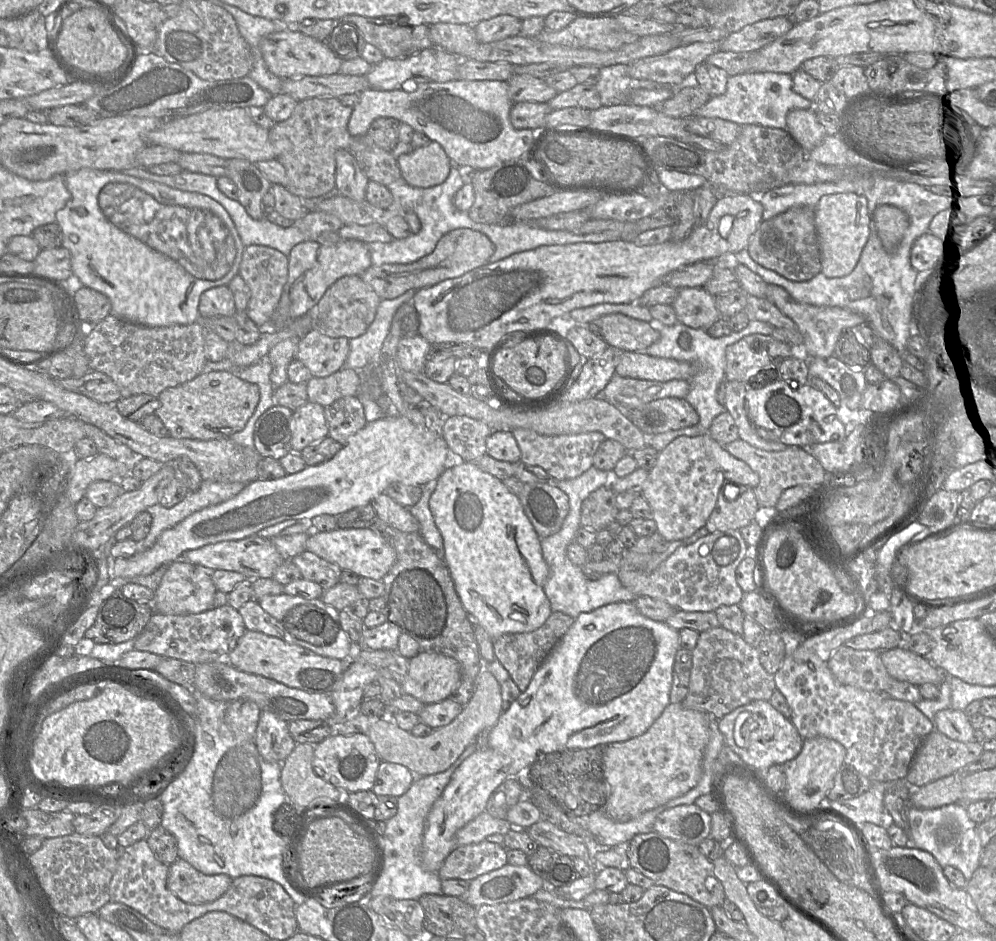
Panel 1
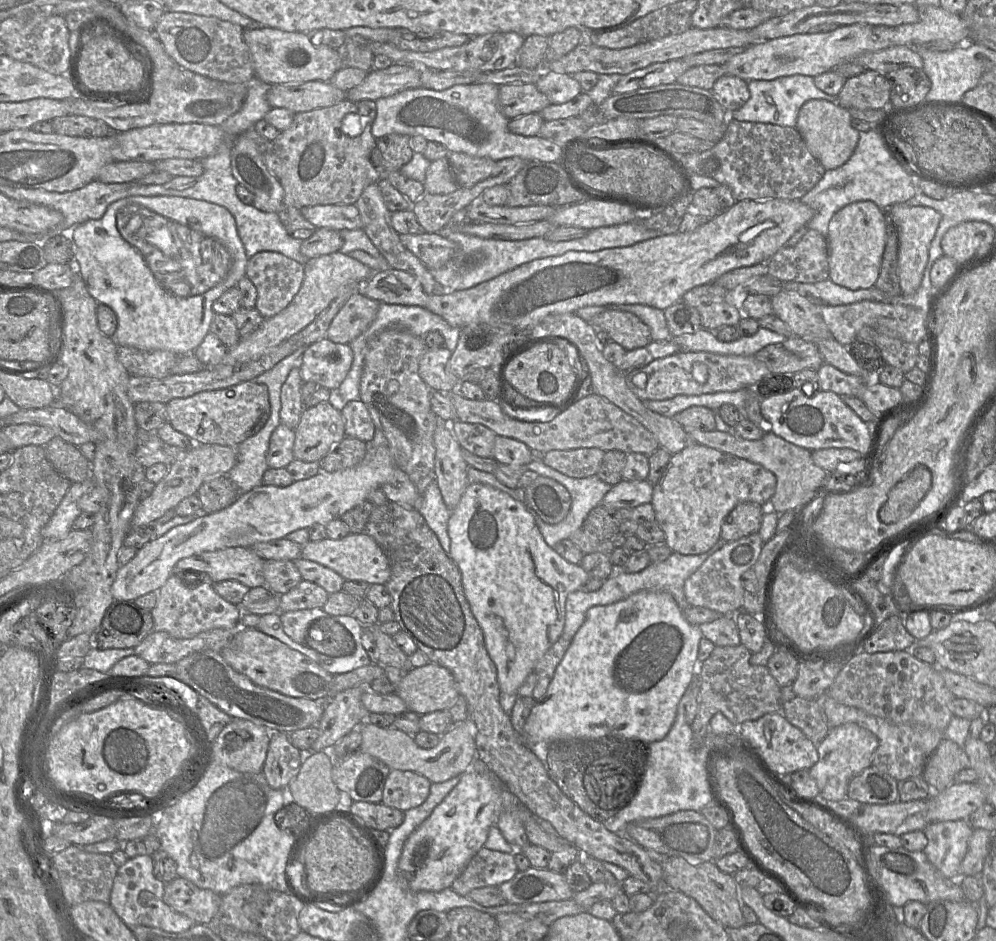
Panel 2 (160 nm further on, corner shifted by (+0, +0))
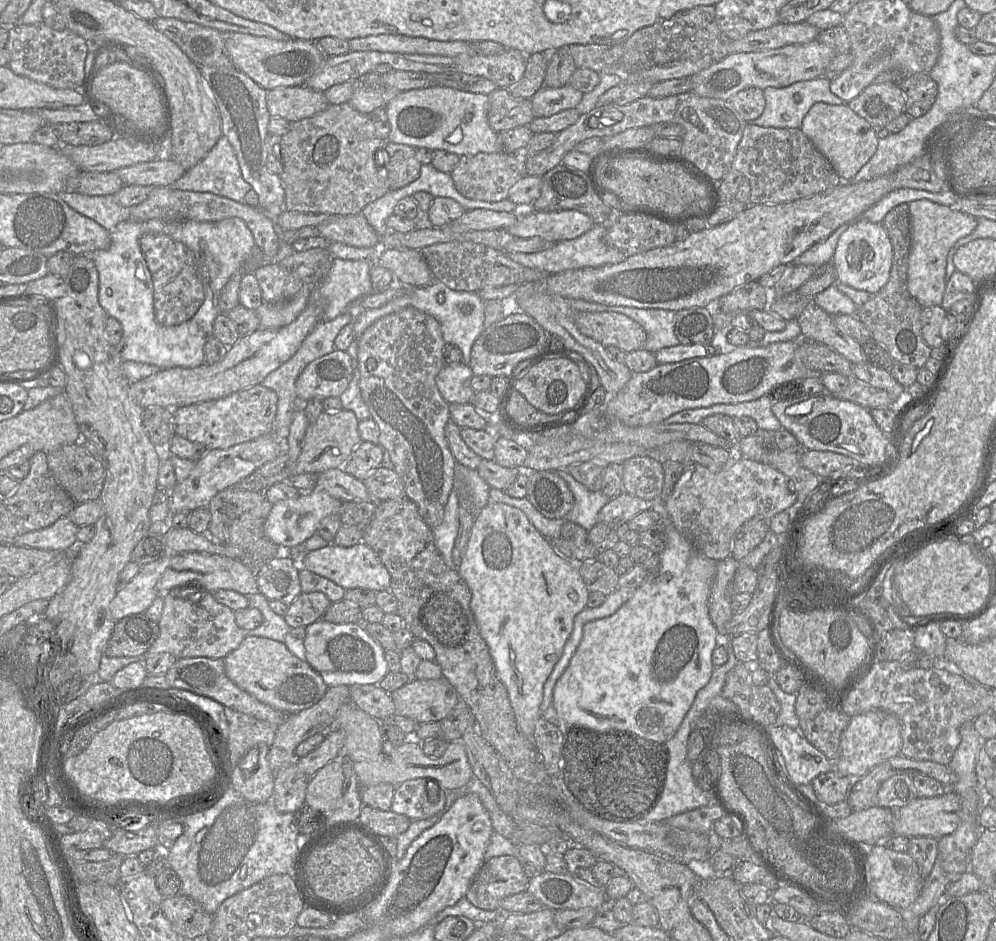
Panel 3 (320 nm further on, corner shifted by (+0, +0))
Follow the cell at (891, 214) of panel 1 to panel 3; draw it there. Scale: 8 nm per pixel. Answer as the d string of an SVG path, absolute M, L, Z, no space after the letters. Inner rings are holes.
M928 199L908 203L911 221L911 251L908 264L907 287L911 296L922 306L939 306L946 284L956 271L953 256L955 244L970 235L977 226L975 217Z

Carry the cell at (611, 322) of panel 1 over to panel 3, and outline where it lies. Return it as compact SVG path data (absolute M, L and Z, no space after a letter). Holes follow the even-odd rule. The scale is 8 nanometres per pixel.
M574 312L574 322L578 330L604 346L616 346L625 353L642 349L646 342L643 327L628 316L617 312Z

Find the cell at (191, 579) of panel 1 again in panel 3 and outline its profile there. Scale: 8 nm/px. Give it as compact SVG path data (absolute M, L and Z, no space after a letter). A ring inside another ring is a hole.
M183 586L175 587L170 592L159 594L163 596L164 605L161 618L157 623L160 633L151 647L141 656L108 657L103 654L96 680L110 681L117 671L134 662L142 662L159 653L170 653L176 658L187 657L224 657L235 650L245 637L235 620L235 612L224 604L219 603L212 592L195 592L195 589L185 589Z

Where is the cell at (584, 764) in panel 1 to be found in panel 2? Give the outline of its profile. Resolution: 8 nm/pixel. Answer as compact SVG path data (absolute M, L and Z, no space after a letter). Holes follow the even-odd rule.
M607 735L572 737L549 744L530 744L558 787L594 820L605 822L635 797L649 759L649 744L637 738Z

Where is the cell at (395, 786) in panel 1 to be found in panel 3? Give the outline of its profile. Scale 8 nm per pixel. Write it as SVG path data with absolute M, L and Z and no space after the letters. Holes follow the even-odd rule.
M416 778L395 787L391 811L407 816L411 821L428 819L440 813L445 806L447 789L431 778Z

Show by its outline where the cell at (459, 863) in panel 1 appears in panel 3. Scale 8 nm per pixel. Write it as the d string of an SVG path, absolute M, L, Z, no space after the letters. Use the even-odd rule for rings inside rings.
M514 856L493 857L484 862L465 898L480 909L496 910L504 898L527 891L529 881Z

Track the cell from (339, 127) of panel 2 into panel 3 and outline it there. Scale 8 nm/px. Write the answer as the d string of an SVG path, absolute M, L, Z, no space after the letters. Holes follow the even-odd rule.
M349 102L334 105L330 104L323 111L311 117L299 120L295 123L291 123L290 130L285 135L281 136L280 144L280 155L283 170L279 176L282 181L285 192L283 210L291 212L322 213L330 216L346 216L361 214L362 210L368 204L381 198L389 191L389 187L387 185L387 172L384 168L377 165L377 160L379 162L379 159L376 156L377 152L378 154L383 153L383 151L385 150L384 145L386 144L386 142L390 141L384 140L376 136L374 124L370 120L369 116L354 109Z

